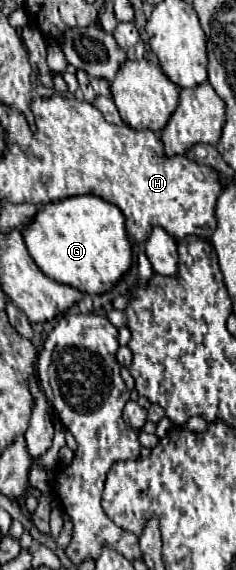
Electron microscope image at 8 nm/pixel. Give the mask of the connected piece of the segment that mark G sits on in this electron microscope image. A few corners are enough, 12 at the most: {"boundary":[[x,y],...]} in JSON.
{"boundary":[[43,204],[21,228],[45,276],[103,294],[131,266],[121,210]]}

